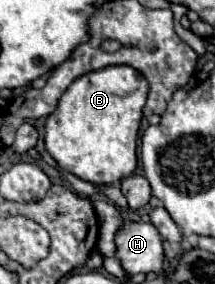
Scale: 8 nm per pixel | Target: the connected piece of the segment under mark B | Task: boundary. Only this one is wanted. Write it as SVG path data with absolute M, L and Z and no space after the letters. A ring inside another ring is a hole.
M109 65L77 77L45 121L45 149L57 165L93 185L129 177L137 167L137 133L149 83L129 65Z

